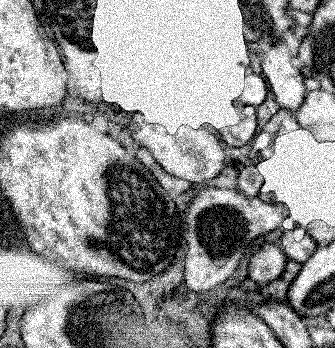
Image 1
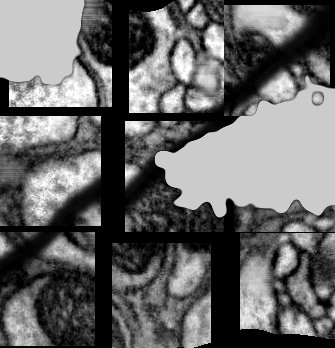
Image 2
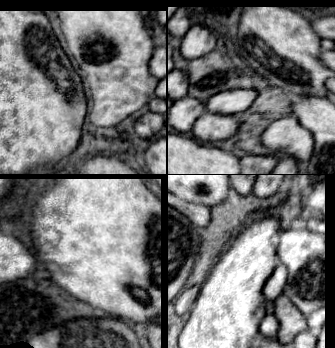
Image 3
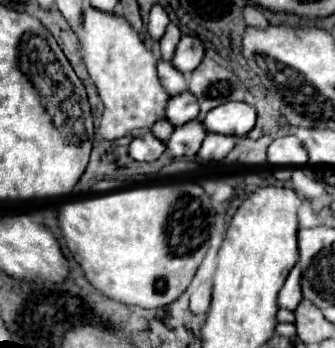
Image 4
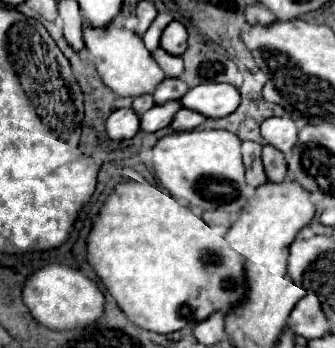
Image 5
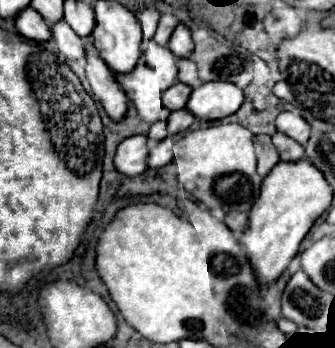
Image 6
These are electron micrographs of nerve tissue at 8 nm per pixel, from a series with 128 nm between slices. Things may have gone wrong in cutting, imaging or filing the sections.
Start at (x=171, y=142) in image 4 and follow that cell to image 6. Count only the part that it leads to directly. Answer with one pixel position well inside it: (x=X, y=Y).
(x=162, y=154)

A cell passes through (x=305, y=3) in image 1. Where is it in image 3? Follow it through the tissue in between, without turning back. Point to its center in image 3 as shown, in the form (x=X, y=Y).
(x=330, y=28)

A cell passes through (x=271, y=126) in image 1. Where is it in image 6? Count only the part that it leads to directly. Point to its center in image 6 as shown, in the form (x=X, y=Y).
(x=291, y=124)

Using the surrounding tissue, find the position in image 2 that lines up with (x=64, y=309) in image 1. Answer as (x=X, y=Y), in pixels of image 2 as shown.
(x=32, y=286)

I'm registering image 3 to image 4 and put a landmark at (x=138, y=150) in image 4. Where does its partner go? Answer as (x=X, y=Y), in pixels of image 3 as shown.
(x=133, y=134)

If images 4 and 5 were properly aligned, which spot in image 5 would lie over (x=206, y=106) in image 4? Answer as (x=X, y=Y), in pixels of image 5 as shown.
(x=191, y=80)

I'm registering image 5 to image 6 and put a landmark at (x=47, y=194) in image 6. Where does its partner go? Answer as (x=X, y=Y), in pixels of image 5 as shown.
(x=55, y=188)

